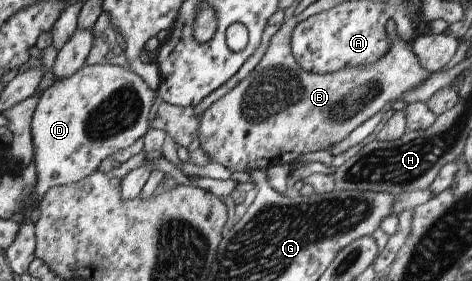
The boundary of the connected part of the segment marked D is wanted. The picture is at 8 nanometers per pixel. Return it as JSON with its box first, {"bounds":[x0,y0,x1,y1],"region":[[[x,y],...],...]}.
{"bounds":[32,61,157,201],"region":[[[122,61],[85,65],[83,68],[80,68],[76,74],[72,74],[70,78],[57,79],[52,86],[44,88],[32,120],[33,158],[36,160],[37,171],[37,184],[35,185],[36,198],[42,201],[42,198],[50,188],[53,188],[54,186],[73,184],[74,182],[78,182],[78,180],[83,180],[86,176],[99,170],[102,160],[108,158],[108,156],[113,156],[114,153],[118,152],[118,150],[129,148],[139,138],[144,137],[150,128],[148,118],[150,118],[150,110],[152,110],[152,105],[157,96],[157,92],[150,90],[150,86],[148,86],[146,82],[143,82],[142,78],[140,78],[136,72],[133,72],[129,67],[127,67],[127,65]]]}

